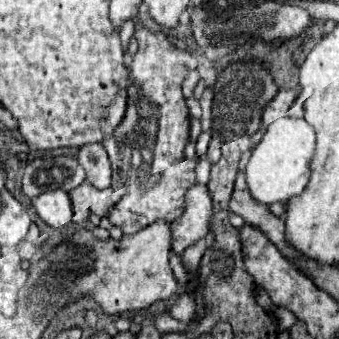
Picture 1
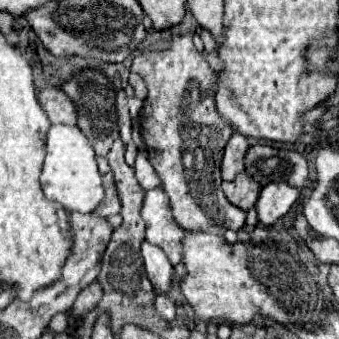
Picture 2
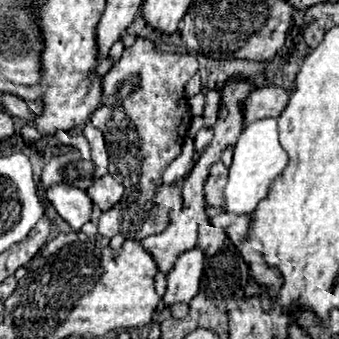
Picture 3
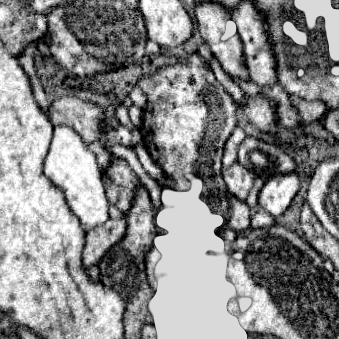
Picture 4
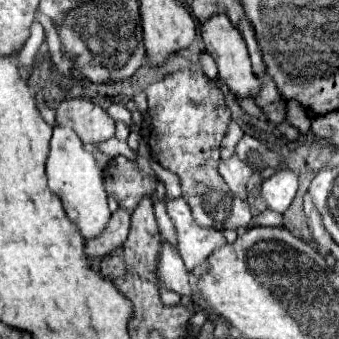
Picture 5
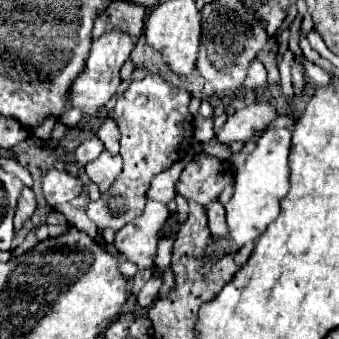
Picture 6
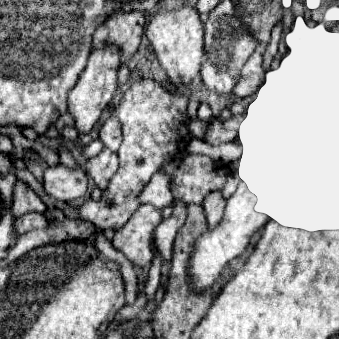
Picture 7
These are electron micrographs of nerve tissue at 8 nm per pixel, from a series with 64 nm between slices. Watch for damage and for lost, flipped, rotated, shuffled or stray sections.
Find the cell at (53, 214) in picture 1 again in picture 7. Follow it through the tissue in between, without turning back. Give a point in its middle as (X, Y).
(65, 184)

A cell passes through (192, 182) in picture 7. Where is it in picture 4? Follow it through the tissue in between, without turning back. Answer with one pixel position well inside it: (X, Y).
(119, 180)

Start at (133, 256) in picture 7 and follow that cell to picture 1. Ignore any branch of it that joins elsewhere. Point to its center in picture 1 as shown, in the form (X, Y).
(193, 226)

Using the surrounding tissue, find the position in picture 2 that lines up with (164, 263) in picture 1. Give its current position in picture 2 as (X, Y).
(182, 268)

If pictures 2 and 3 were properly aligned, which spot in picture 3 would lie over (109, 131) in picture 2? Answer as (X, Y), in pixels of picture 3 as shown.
(220, 125)

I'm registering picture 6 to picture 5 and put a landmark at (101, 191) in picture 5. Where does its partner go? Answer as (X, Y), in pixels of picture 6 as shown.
(237, 191)

